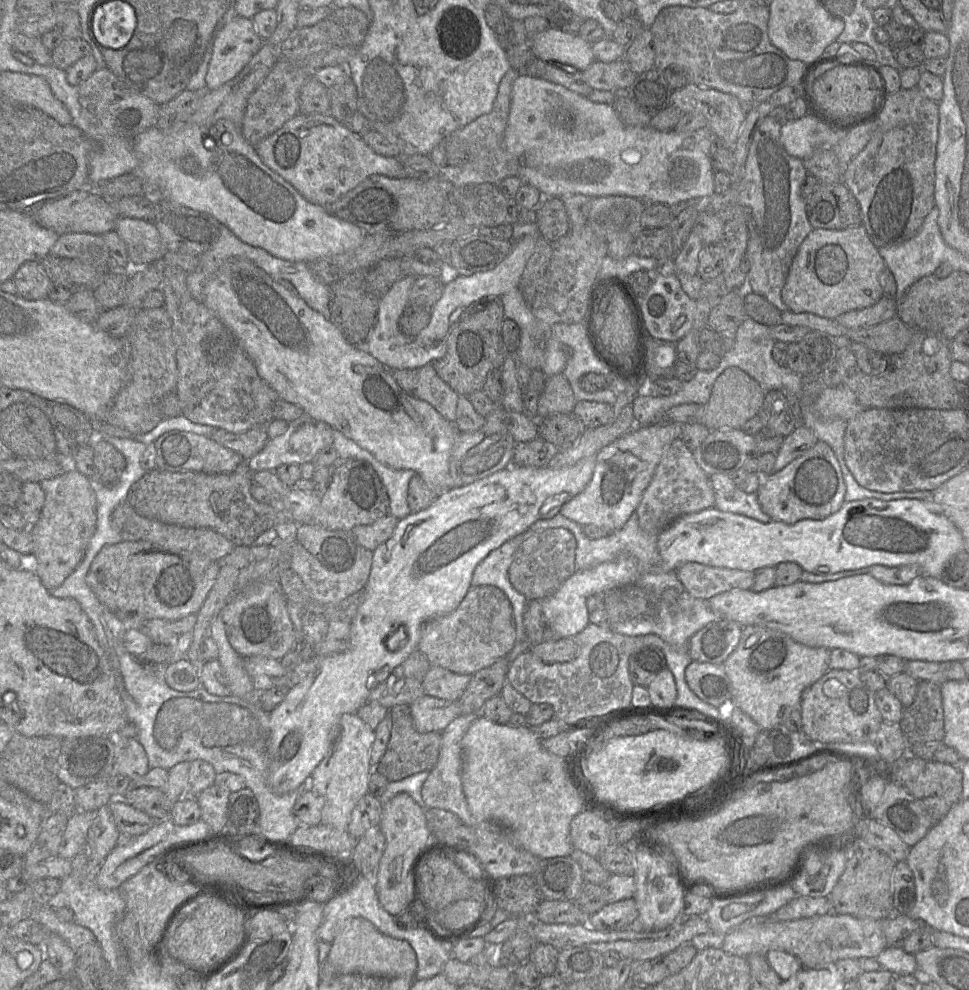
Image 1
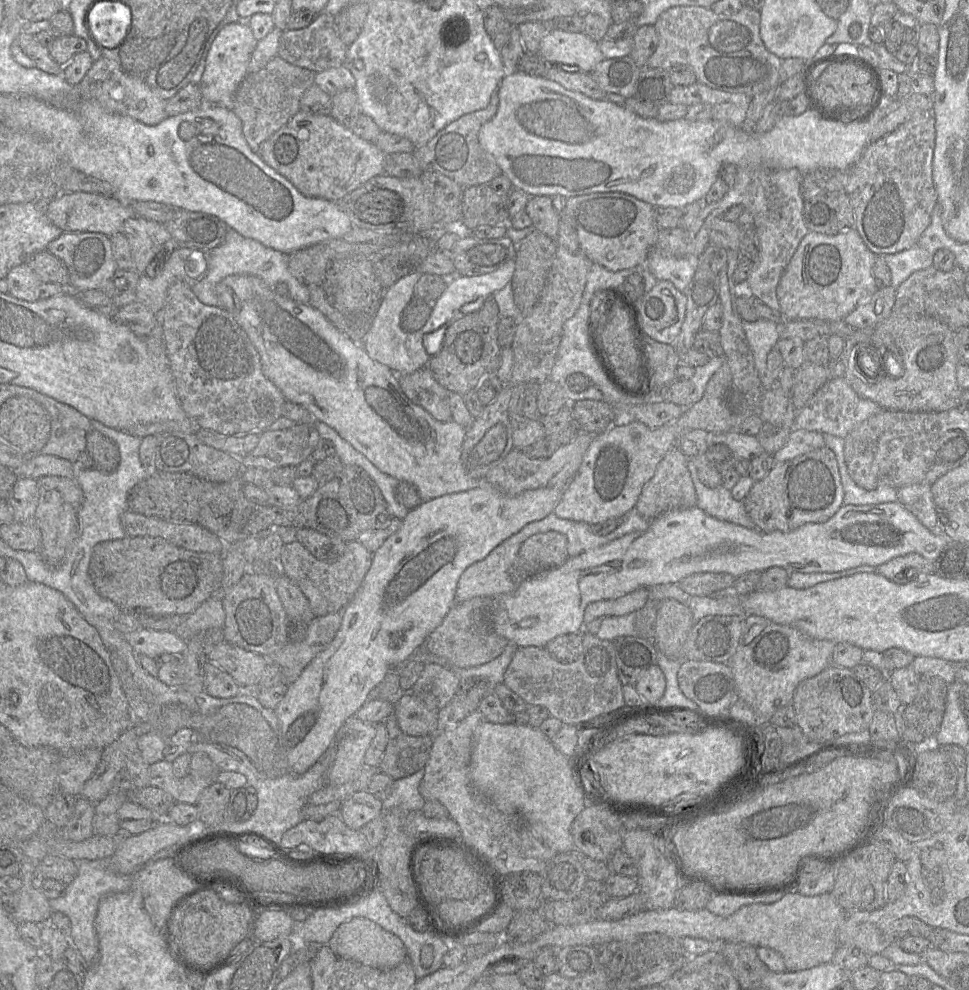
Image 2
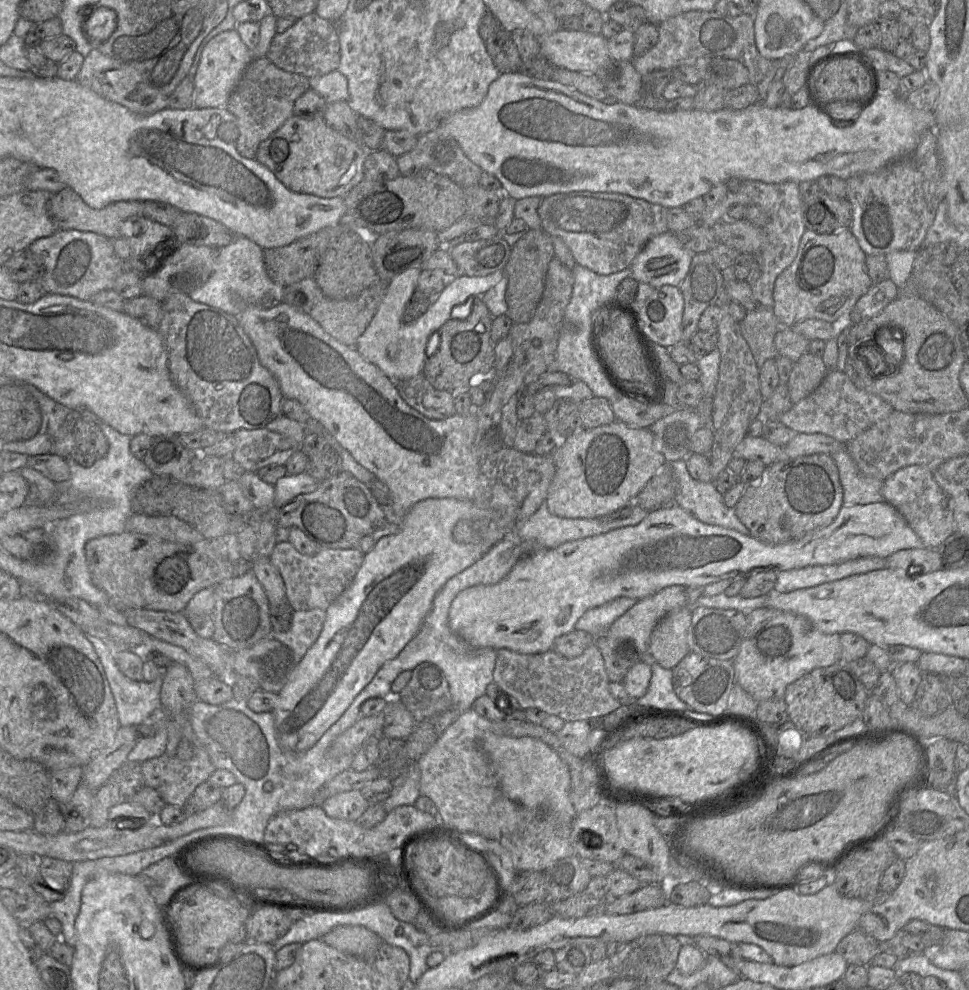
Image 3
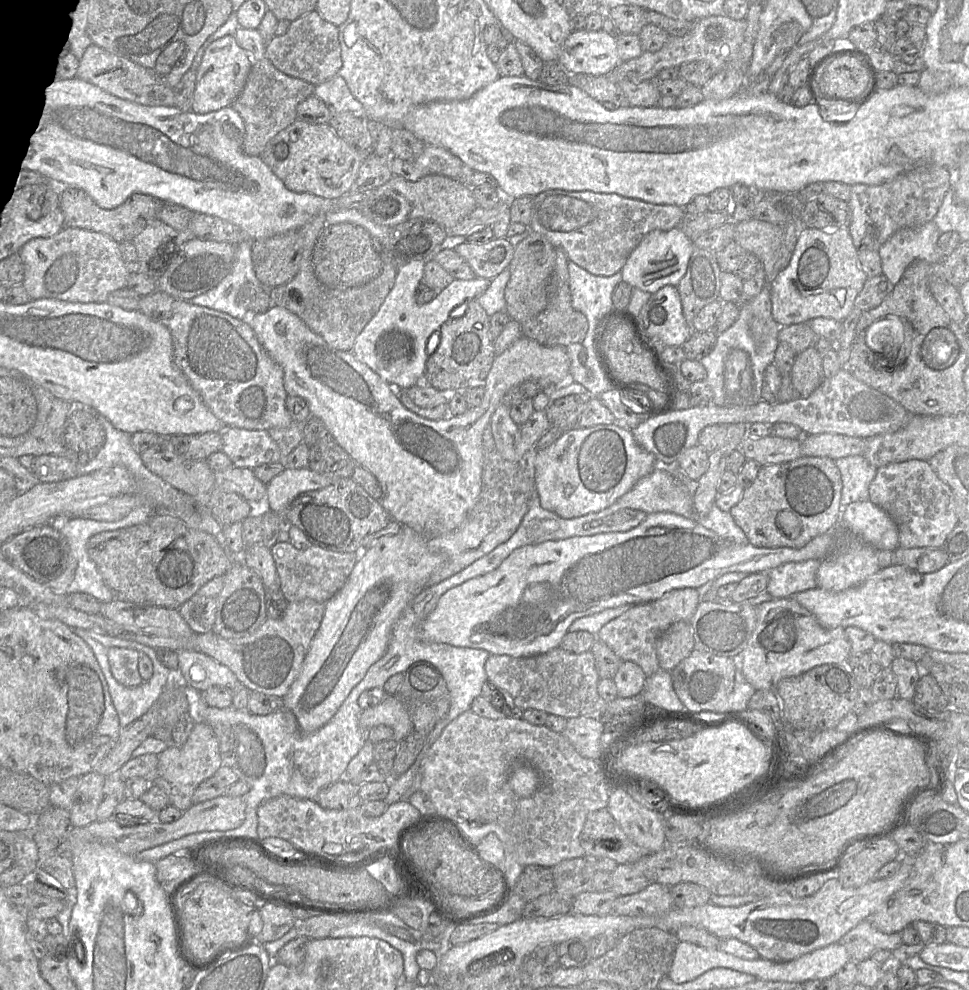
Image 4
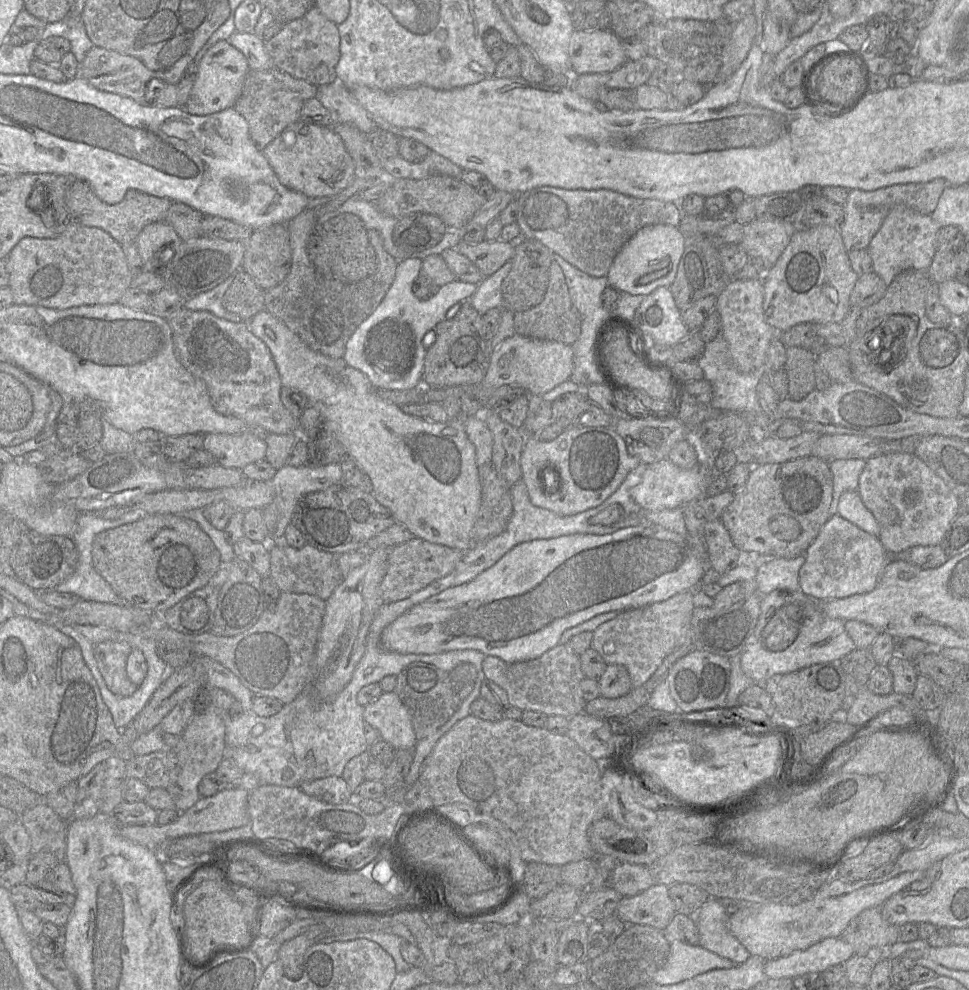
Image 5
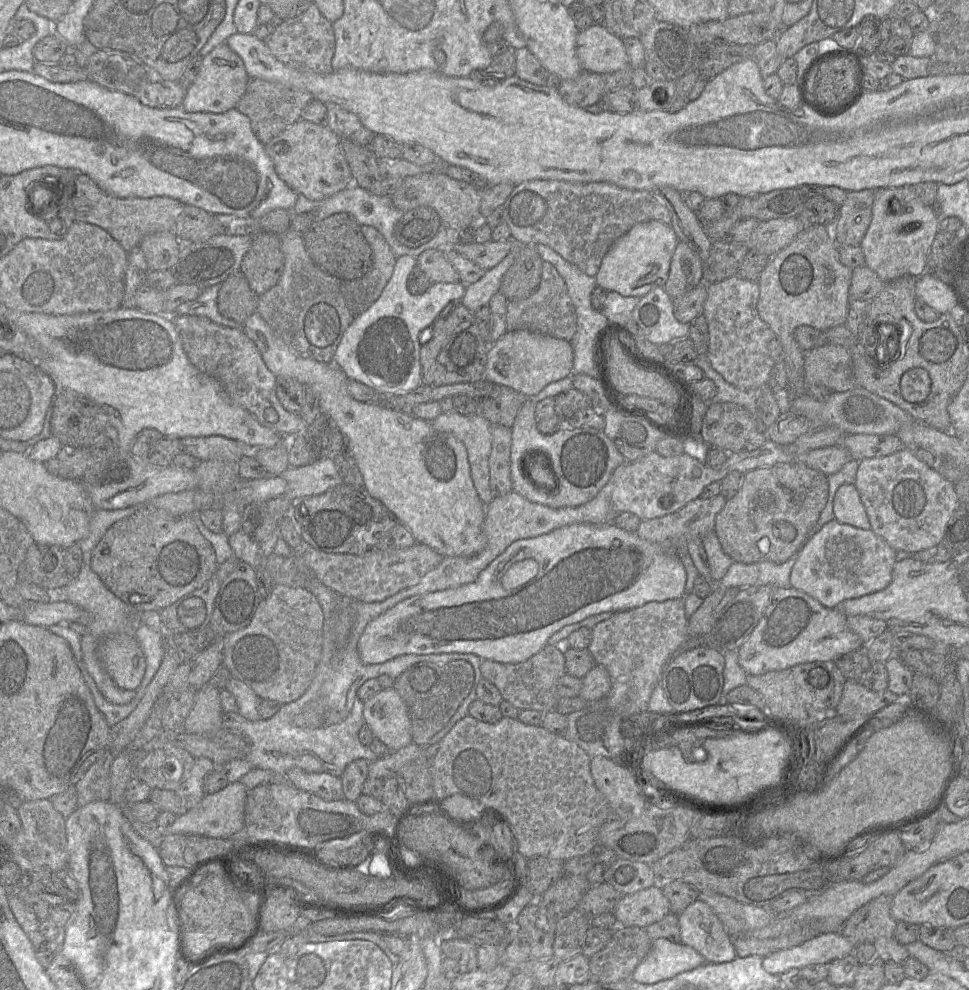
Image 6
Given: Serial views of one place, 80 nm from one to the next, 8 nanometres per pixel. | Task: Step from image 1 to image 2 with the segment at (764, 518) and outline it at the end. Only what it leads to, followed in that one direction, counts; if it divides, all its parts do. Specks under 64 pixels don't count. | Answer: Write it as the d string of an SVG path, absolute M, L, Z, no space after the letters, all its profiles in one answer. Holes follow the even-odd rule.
M689 461L689 471L696 491L696 507L719 520L731 522L748 529L756 529L748 516L743 500L732 497L731 491L720 486L710 488L703 484L696 471L696 466Z

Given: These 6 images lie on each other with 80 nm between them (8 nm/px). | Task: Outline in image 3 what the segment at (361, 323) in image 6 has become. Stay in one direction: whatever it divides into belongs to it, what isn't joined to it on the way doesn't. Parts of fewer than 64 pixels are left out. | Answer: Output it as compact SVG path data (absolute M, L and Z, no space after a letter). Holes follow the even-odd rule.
M422 268L408 269L389 282L376 314L355 345L355 348L367 361L376 365L395 381L411 379L422 374L427 358L429 355L436 354L441 345L439 329L443 324L450 319L466 316L466 312L469 315L474 299L481 298L504 277L503 270L480 277L457 276L454 282L447 285L436 296L434 303L422 316L414 322L404 323L405 308L417 287L422 270Z

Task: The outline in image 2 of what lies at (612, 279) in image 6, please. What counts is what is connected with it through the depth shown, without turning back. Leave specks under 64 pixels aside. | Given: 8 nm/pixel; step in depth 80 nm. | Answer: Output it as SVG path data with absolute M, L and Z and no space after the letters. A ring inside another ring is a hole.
M652 248L645 264L658 281L669 280L683 292L693 278L697 259L665 255Z

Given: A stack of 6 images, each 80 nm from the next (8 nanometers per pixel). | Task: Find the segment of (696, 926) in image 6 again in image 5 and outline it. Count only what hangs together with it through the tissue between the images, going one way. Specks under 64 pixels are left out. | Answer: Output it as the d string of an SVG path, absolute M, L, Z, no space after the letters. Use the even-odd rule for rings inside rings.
M709 897L692 918L699 931L699 945L735 964L745 962L751 954L730 932L727 908L724 902Z

